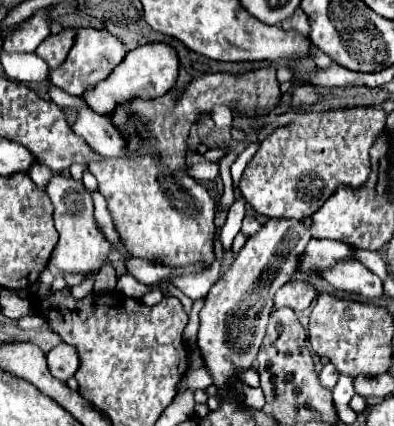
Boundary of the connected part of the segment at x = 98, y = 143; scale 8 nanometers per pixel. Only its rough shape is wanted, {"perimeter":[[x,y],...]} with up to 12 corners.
{"perimeter":[[76,98],[72,132],[102,158],[126,154],[108,118]]}

